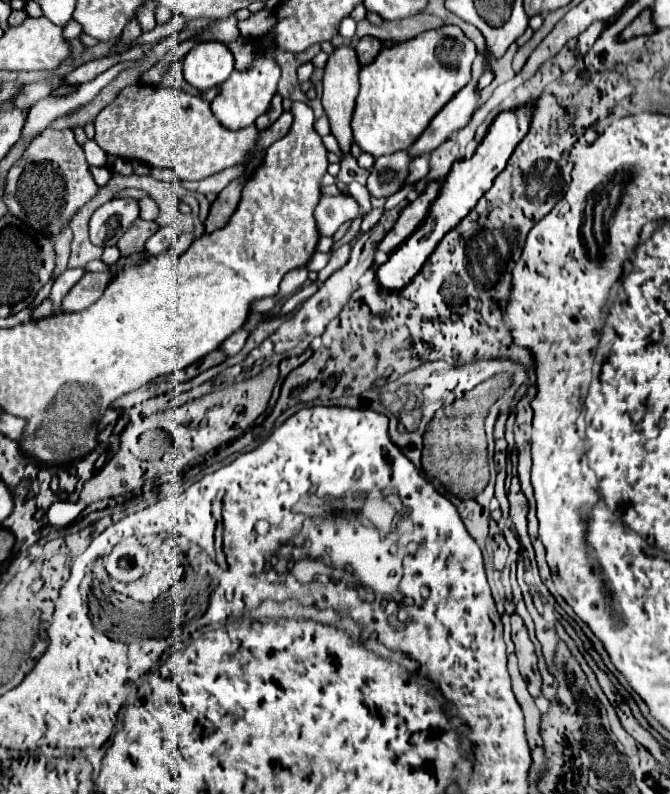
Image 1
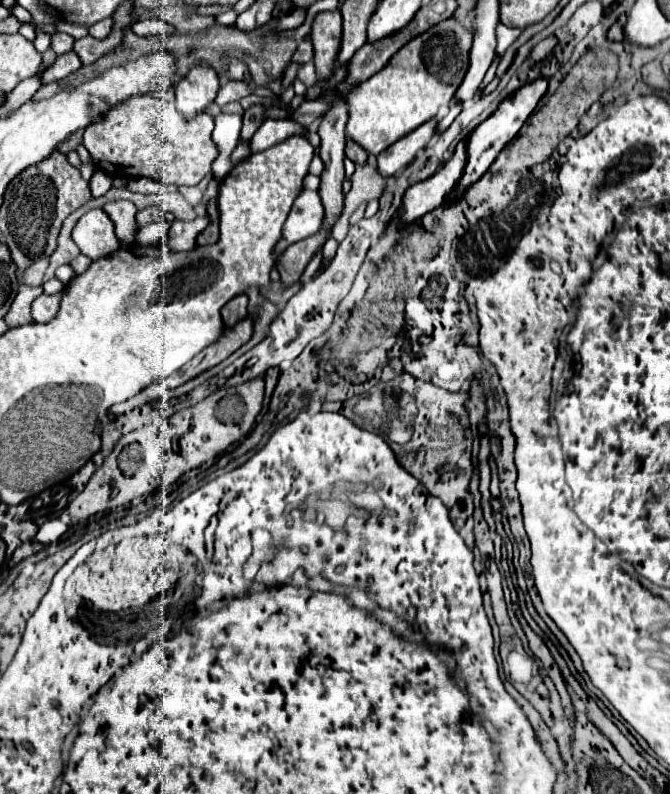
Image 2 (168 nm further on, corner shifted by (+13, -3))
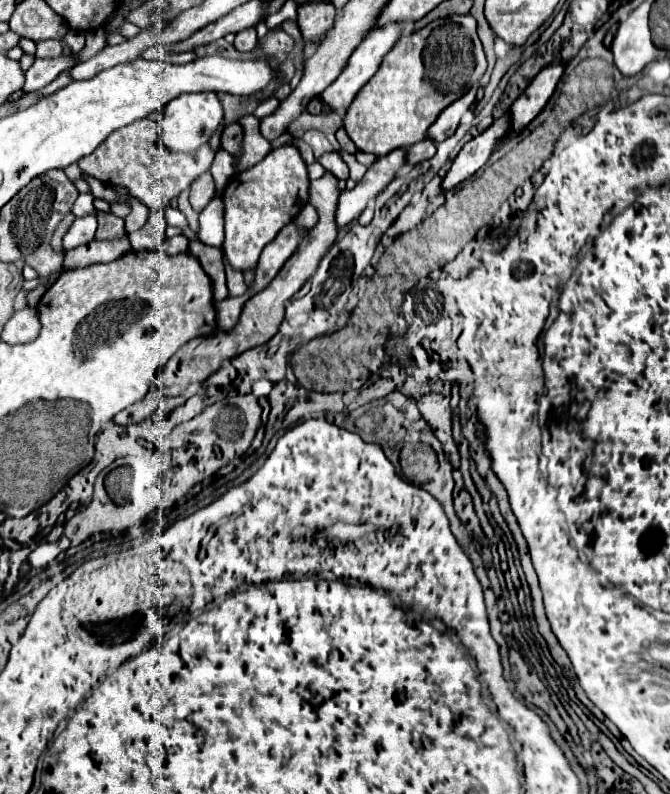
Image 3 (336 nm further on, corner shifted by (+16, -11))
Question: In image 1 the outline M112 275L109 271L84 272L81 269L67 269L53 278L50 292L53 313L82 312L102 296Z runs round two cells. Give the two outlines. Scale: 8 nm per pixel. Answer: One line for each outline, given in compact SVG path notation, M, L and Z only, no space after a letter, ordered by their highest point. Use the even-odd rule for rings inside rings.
M82 268L67 269L60 276L53 278L53 285L49 297L54 306L53 313L59 313L61 311L62 299L68 294L70 288L82 279L83 273L84 270Z
M109 271L84 272L82 279L62 299L61 312L75 313L89 308L102 296L112 277Z

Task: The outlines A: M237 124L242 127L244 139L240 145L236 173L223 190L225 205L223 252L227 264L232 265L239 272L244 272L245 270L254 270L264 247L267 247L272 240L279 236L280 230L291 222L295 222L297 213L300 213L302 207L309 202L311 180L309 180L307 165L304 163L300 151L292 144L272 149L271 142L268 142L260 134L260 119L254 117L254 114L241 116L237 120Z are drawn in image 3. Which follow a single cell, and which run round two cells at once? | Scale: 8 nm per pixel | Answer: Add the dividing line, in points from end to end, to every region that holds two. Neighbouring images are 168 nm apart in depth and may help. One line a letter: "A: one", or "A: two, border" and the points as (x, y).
A: two, border (273, 149), (249, 168), (236, 172)

